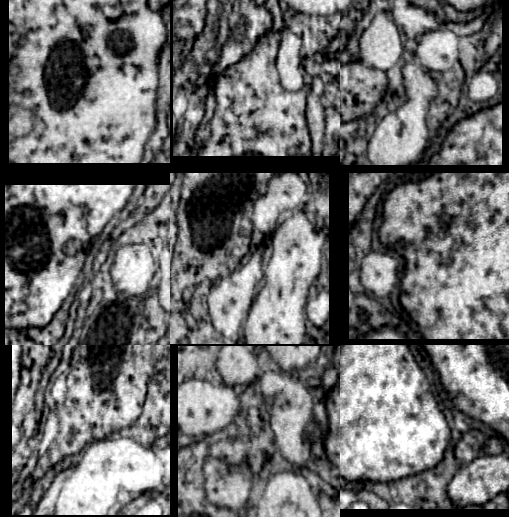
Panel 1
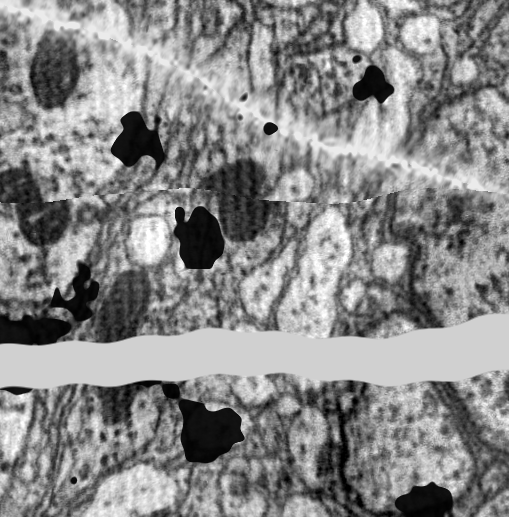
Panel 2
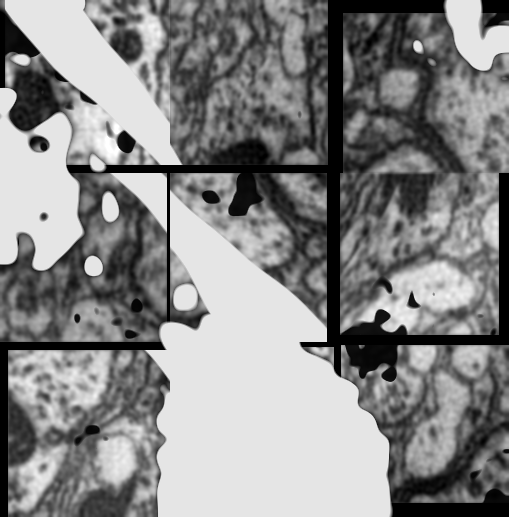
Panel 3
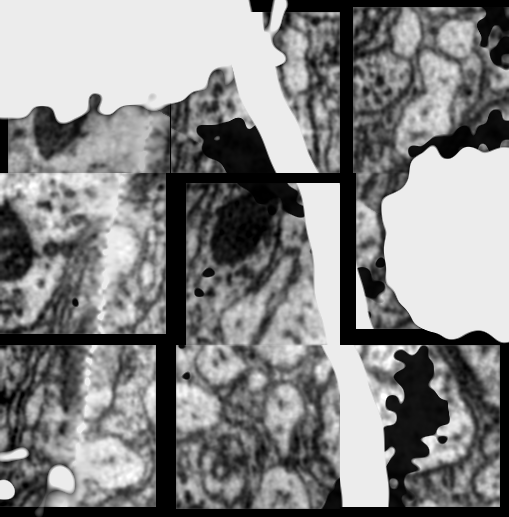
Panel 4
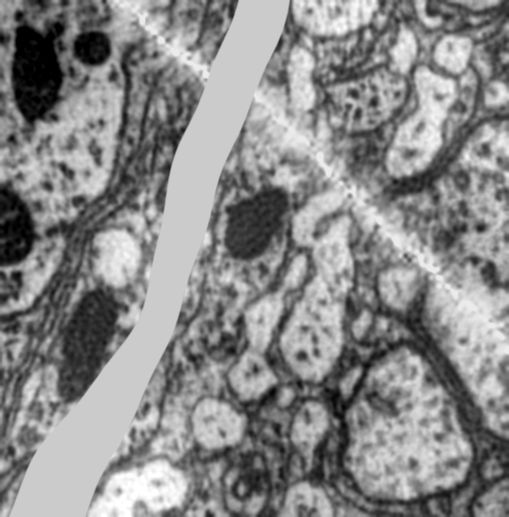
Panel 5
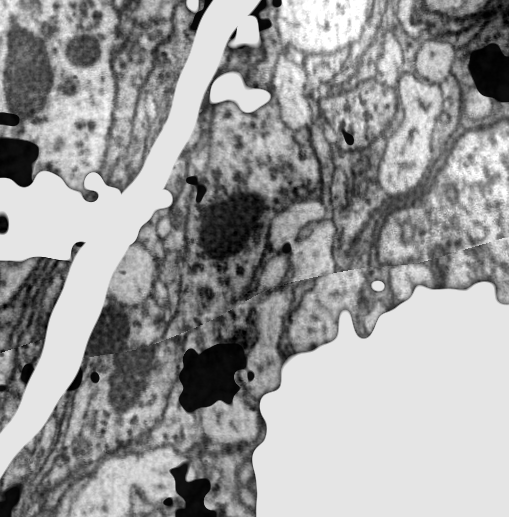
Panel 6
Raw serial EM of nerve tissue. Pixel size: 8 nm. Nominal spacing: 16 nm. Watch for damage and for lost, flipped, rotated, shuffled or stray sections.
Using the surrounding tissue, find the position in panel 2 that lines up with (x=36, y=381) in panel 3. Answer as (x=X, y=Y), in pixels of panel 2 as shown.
(x=54, y=152)

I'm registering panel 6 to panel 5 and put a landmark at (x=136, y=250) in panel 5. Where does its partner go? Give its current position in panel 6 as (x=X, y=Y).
(x=148, y=265)

